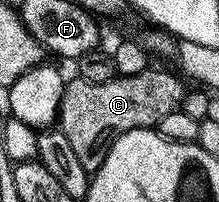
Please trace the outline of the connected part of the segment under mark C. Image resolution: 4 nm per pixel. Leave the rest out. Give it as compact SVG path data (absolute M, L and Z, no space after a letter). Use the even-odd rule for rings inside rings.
M147 69L133 77L118 75L93 83L90 79L74 79L66 83L60 101L57 126L68 137L80 165L91 173L104 165L108 149L121 135L132 129L154 129L168 113L179 110L184 103L183 80L173 70Z

